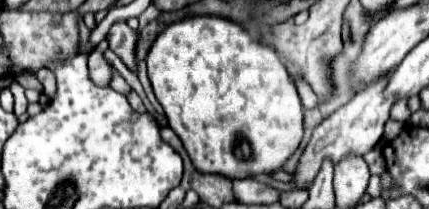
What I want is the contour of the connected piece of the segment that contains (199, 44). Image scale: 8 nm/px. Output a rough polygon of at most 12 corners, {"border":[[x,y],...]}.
{"border":[[223,16],[145,62],[201,172],[269,174],[301,100],[273,48]]}

